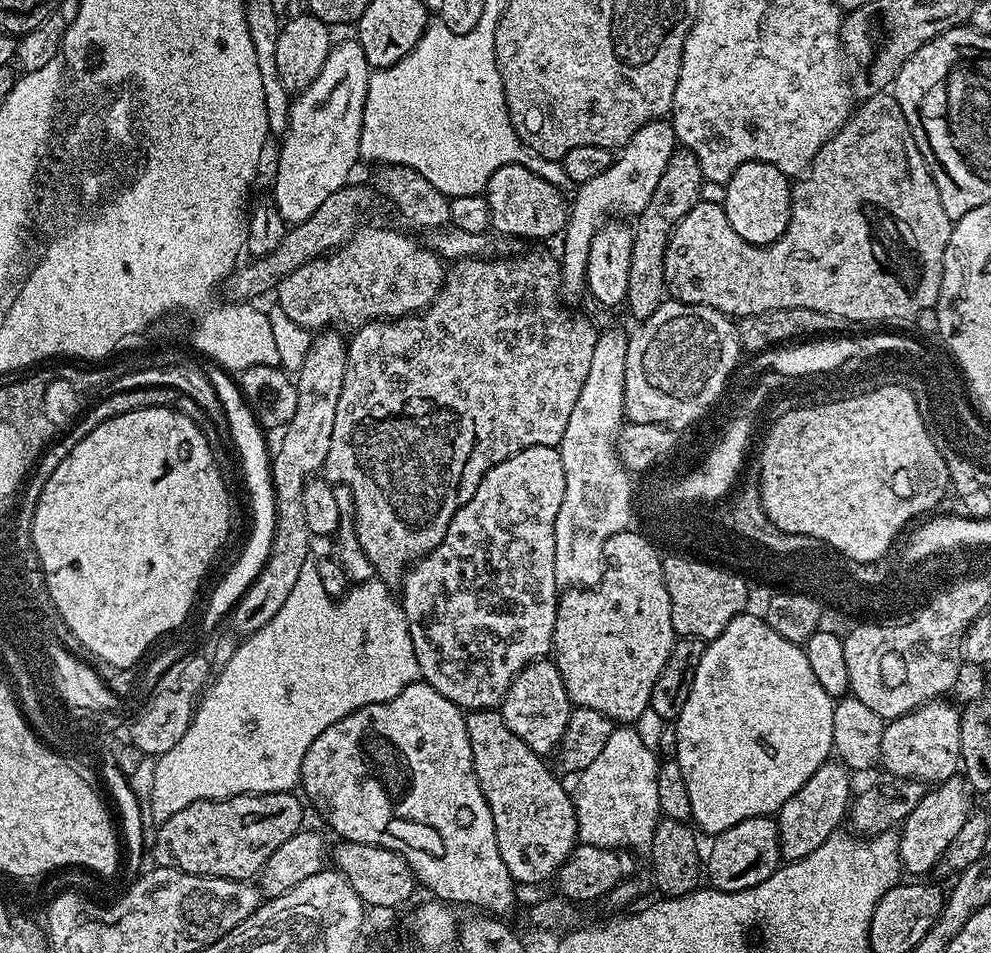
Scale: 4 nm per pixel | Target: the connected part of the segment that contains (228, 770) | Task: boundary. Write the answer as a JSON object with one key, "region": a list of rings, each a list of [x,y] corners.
{"region":[[[353,552],[346,561],[349,581],[372,580],[357,588],[349,587],[343,596],[333,598],[318,578],[317,561],[308,559],[282,610],[262,630],[243,637],[230,662],[216,672],[217,676],[215,673],[178,746],[157,756],[152,797],[146,804],[155,808],[156,816],[165,820],[199,800],[225,800],[254,792],[292,792],[300,783],[302,758],[306,758],[310,742],[326,726],[359,708],[386,704],[406,686],[417,683],[420,667],[418,658],[414,658],[414,642],[410,642],[401,601],[392,597],[393,589],[383,580],[373,578],[372,566],[363,552]]]}

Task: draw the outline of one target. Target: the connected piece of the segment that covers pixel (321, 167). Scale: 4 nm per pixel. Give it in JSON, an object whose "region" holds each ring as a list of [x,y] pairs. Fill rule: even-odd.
{"region":[[[359,39],[344,40],[337,43],[328,51],[326,62],[322,70],[315,76],[308,87],[299,93],[300,97],[293,99],[289,106],[288,128],[282,135],[284,145],[280,148],[280,161],[276,164],[276,185],[272,192],[276,209],[285,225],[295,226],[306,222],[330,194],[349,183],[352,167],[356,160],[361,159],[360,135],[362,134],[362,122],[364,121],[364,107],[366,106],[366,94],[368,93],[368,77],[370,69],[368,59],[362,50]]]}

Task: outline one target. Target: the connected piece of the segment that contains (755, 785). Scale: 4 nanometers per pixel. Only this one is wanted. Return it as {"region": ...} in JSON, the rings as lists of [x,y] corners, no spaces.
{"region":[[[748,610],[741,612],[732,619],[730,626],[726,626],[726,630],[722,630],[722,634],[718,634],[718,638],[707,641],[702,662],[698,662],[698,670],[694,674],[694,686],[690,686],[690,698],[686,698],[686,706],[682,706],[680,719],[675,721],[677,750],[674,759],[678,762],[678,766],[682,766],[682,778],[686,778],[686,791],[690,793],[692,820],[701,833],[725,832],[727,828],[746,818],[772,816],[779,812],[782,805],[808,781],[810,774],[814,774],[814,770],[818,770],[818,766],[826,763],[834,752],[832,746],[834,700],[826,690],[822,690],[818,678],[814,678],[814,670],[810,670],[810,662],[803,647],[782,638],[782,634],[778,634],[778,630],[770,627],[763,618],[759,615],[751,616],[750,613]]]}

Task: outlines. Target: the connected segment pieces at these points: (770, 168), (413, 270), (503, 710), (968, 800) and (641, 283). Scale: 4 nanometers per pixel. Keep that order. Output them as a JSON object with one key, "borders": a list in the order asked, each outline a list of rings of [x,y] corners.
{"borders":[[[[757,160],[746,162],[734,170],[723,192],[722,203],[726,218],[742,239],[751,244],[772,244],[782,238],[790,222],[792,184],[789,177],[778,170],[778,166]]],[[[386,228],[364,231],[357,231],[351,240],[335,252],[298,266],[298,270],[280,281],[274,296],[281,300],[277,301],[287,317],[292,318],[298,326],[309,330],[328,330],[340,326],[336,324],[349,324],[349,329],[355,330],[370,320],[419,314],[439,296],[446,275],[446,264],[441,257],[423,243],[416,244],[415,238],[404,232],[390,232]]],[[[541,658],[527,664],[516,675],[514,682],[510,682],[510,690],[506,690],[498,711],[506,726],[510,726],[510,730],[518,734],[518,738],[522,738],[526,746],[530,746],[530,750],[548,758],[551,757],[551,752],[553,755],[559,749],[573,707],[572,699],[566,694],[562,676],[555,663],[551,659]]],[[[963,779],[944,780],[941,784],[929,787],[925,796],[912,813],[903,820],[899,829],[900,863],[905,873],[913,872],[913,877],[920,878],[923,872],[937,867],[944,852],[958,838],[962,826],[966,826],[968,817],[974,811],[974,799],[967,783]]],[[[678,150],[670,158],[666,170],[662,170],[662,178],[658,178],[658,186],[654,186],[654,194],[650,202],[646,202],[646,210],[635,217],[632,228],[633,253],[630,257],[630,282],[626,286],[626,309],[636,322],[642,322],[662,306],[669,295],[666,282],[666,250],[672,237],[672,231],[690,214],[694,205],[700,203],[706,181],[702,174],[702,166],[693,152]]]]}

